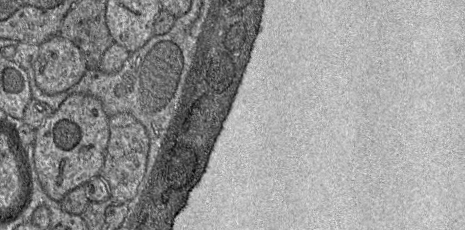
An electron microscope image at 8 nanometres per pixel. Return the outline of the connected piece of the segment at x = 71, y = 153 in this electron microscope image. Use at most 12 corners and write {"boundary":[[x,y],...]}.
{"boundary":[[70,93],[35,129],[55,201],[100,176],[109,117]]}

